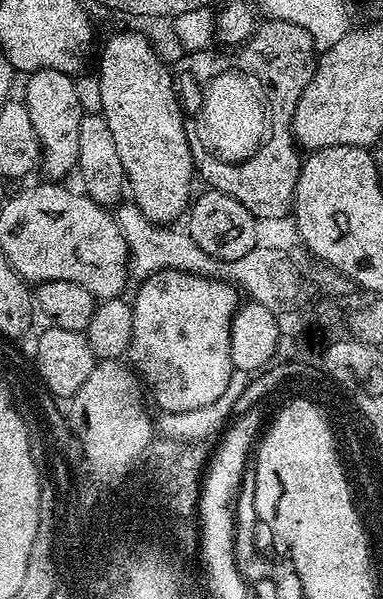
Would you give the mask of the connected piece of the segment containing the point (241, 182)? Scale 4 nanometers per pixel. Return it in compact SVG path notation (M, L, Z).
M267 19L250 38L229 53L227 58L223 57L219 64L212 66L209 78L202 82L203 105L193 115L192 121L195 122L190 122L187 131L195 172L208 181L206 184L210 188L233 195L233 199L237 199L237 203L241 203L241 207L248 209L260 222L279 221L295 207L301 156L291 135L291 120L297 99L301 99L301 91L305 91L305 87L309 87L309 79L313 79L317 50L305 27Z

